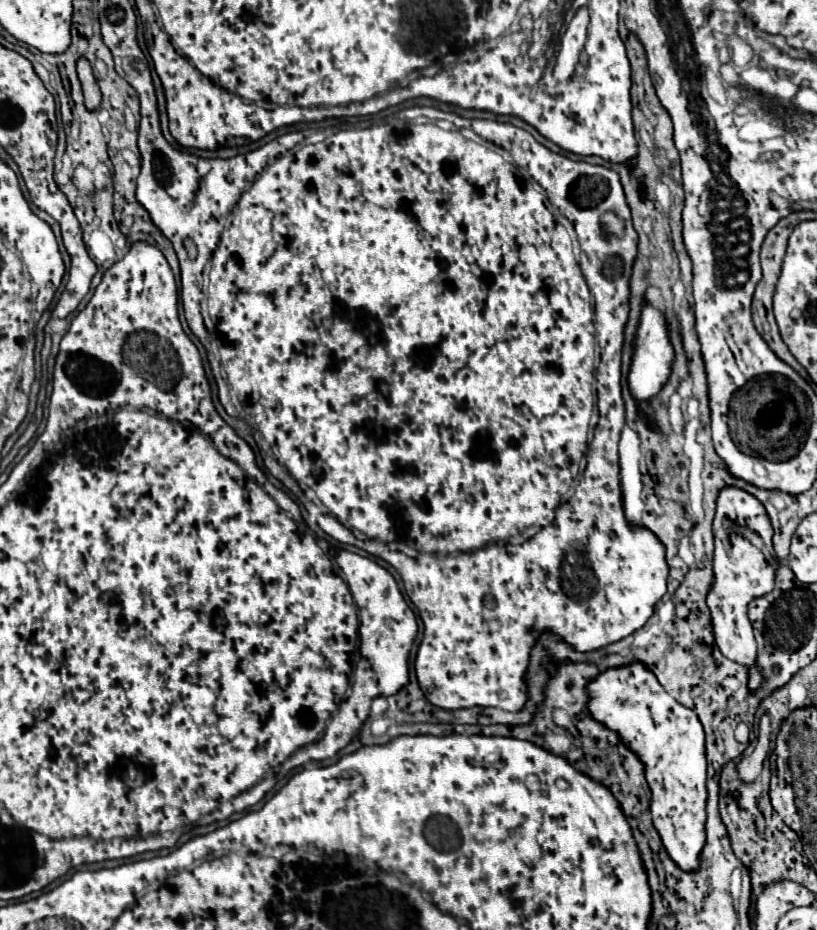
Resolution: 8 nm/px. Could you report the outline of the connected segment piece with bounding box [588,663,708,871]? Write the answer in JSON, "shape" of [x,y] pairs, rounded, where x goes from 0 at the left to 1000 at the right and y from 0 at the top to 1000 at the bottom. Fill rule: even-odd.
{"shape":[[[774,713],[769,717],[744,719],[734,724],[720,737],[720,743],[722,743],[720,765],[725,767],[725,771],[739,777],[744,784],[754,786],[761,792],[761,797],[778,812],[783,812],[791,825],[791,840],[798,848],[798,863],[796,863],[798,883],[810,900],[810,906],[820,924],[835,937],[852,937],[852,932],[857,932],[857,917],[864,909],[862,889],[864,889],[864,861],[867,861],[867,851],[864,851],[867,818],[864,818],[864,790],[859,777],[854,775],[847,762],[832,758],[823,747],[818,747],[815,741],[805,734],[805,730],[786,713]]]}

